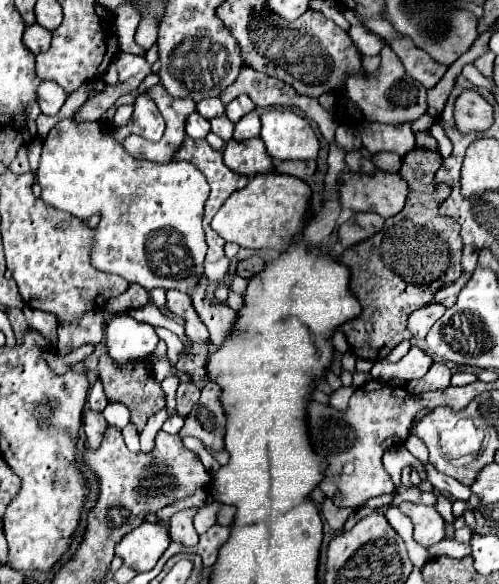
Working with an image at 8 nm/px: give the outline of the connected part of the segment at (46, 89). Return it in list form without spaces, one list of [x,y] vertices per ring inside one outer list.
[[[42,81],[42,85],[38,87],[38,105],[42,114],[53,116],[56,115],[64,101],[66,101],[66,93],[64,89],[60,89],[56,83],[52,81]]]

